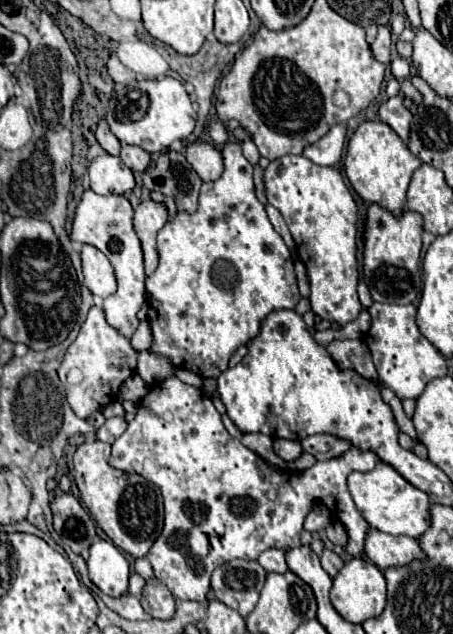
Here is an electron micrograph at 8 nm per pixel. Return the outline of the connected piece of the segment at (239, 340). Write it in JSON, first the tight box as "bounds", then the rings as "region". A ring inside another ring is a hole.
{"bounds":[147,143,301,377],"region":[[[227,143],[223,147],[223,161],[225,161],[225,171],[221,175],[221,179],[213,181],[213,183],[203,183],[201,187],[201,195],[199,195],[199,209],[193,215],[187,213],[177,213],[173,223],[167,223],[159,235],[157,235],[157,249],[159,249],[159,267],[157,271],[147,277],[147,291],[151,293],[151,301],[149,301],[149,323],[151,323],[151,331],[153,331],[153,353],[165,355],[173,361],[173,365],[177,367],[185,367],[201,377],[217,377],[227,369],[229,357],[233,355],[233,351],[241,345],[245,345],[249,339],[253,339],[253,335],[257,335],[261,319],[265,319],[265,315],[273,309],[295,309],[295,305],[299,303],[301,295],[297,289],[297,279],[295,279],[295,271],[291,265],[291,253],[287,249],[287,245],[283,243],[281,235],[273,229],[273,225],[269,223],[269,217],[265,213],[263,203],[259,203],[259,199],[255,197],[255,189],[253,189],[253,167],[251,163],[243,157],[241,153],[241,143]]]}

